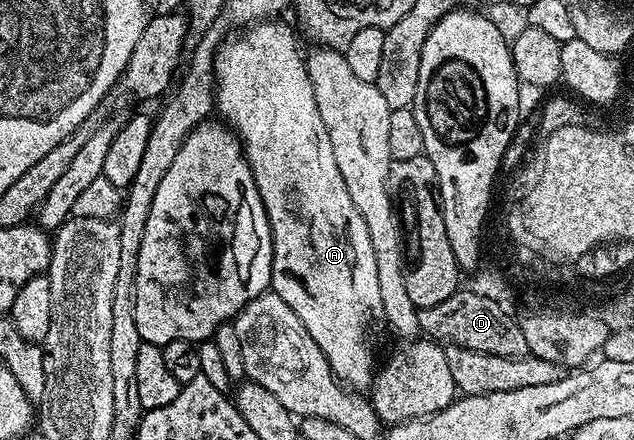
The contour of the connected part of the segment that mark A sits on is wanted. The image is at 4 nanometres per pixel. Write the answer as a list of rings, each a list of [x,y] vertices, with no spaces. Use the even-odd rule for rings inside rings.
[[[260,22],[242,29],[243,36],[235,36],[232,40],[224,39],[220,43],[215,54],[215,70],[213,73],[213,87],[215,89],[215,105],[222,119],[232,129],[239,128],[271,128],[267,132],[267,188],[262,193],[263,209],[267,212],[267,220],[271,226],[271,241],[273,242],[273,266],[271,267],[271,288],[278,290],[279,296],[287,302],[287,305],[301,318],[305,330],[309,330],[309,336],[325,354],[329,362],[332,374],[339,382],[342,382],[351,390],[370,389],[371,381],[375,379],[377,360],[375,364],[375,340],[371,335],[380,327],[384,327],[383,307],[381,306],[381,289],[377,282],[377,258],[373,256],[373,242],[369,240],[369,230],[365,226],[365,218],[357,212],[357,206],[353,206],[353,198],[349,198],[349,190],[345,190],[345,178],[341,178],[341,170],[337,170],[337,158],[333,158],[333,145],[328,142],[329,130],[322,128],[321,110],[317,110],[317,98],[313,90],[313,82],[309,82],[307,73],[307,61],[304,53],[299,53],[299,44],[295,41],[295,32],[287,24],[275,24],[279,22]],[[243,88],[251,88],[255,97],[251,100],[251,112],[243,112]],[[315,146],[321,147],[323,152],[315,152]]]

